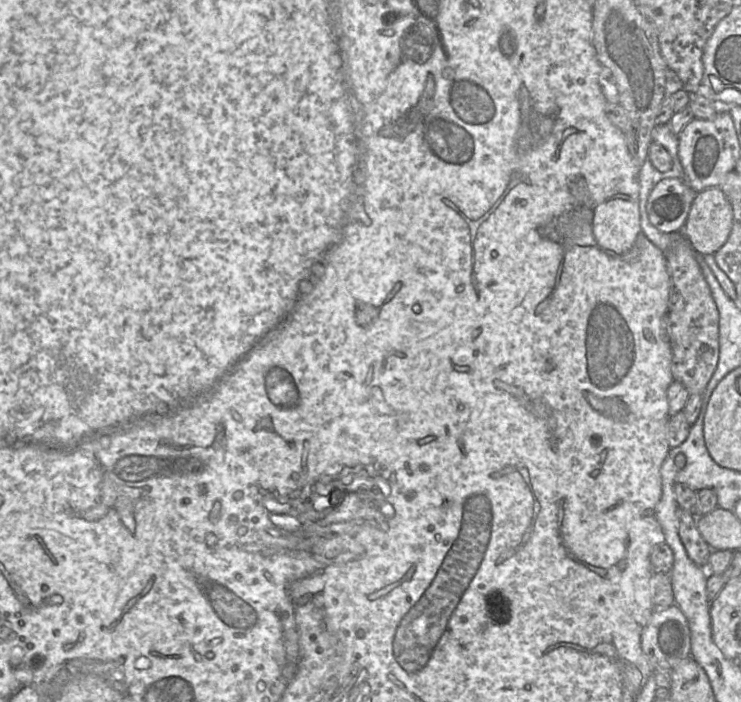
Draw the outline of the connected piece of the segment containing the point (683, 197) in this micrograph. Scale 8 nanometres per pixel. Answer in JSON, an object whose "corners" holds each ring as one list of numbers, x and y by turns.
{"corners":[[680,178,660,180,646,202,650,222,664,233,681,231,697,193]]}

